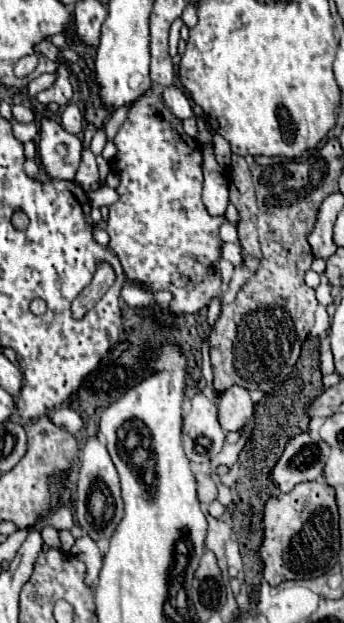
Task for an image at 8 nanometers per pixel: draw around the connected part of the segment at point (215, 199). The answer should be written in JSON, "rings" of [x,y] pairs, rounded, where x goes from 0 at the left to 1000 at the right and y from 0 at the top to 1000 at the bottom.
{"rings":[[[590,234],[590,327],[613,347],[648,347],[666,327],[666,302],[654,273],[631,263],[619,250],[619,234]]]}

